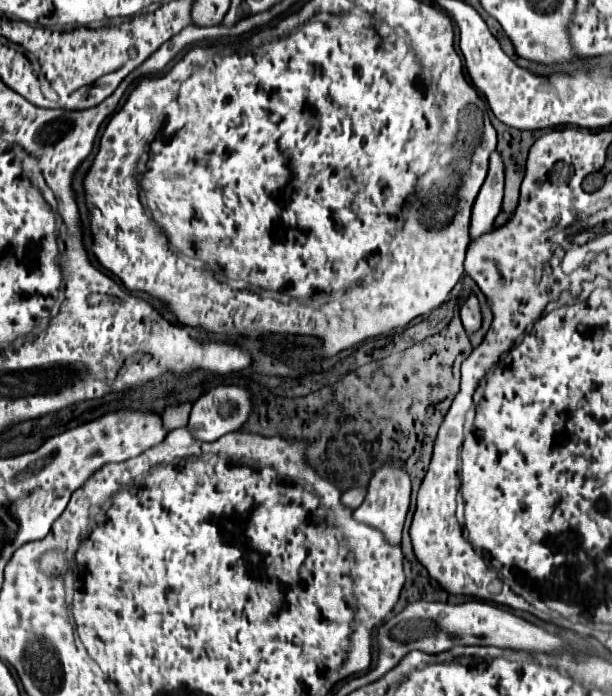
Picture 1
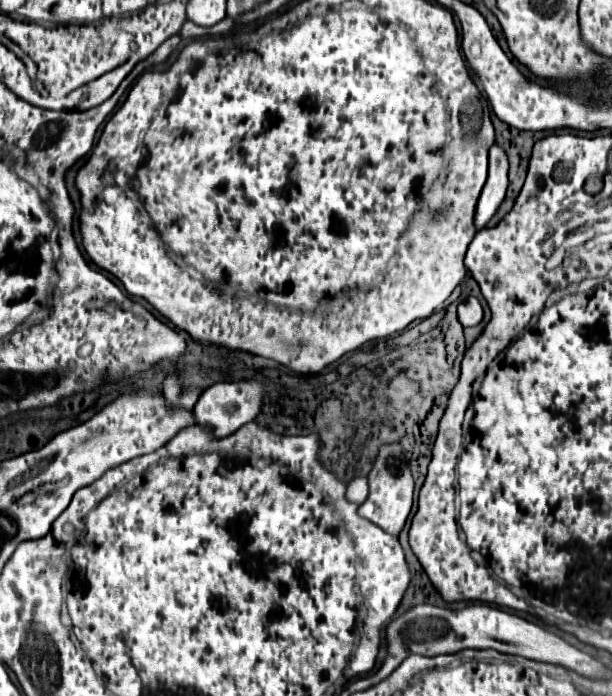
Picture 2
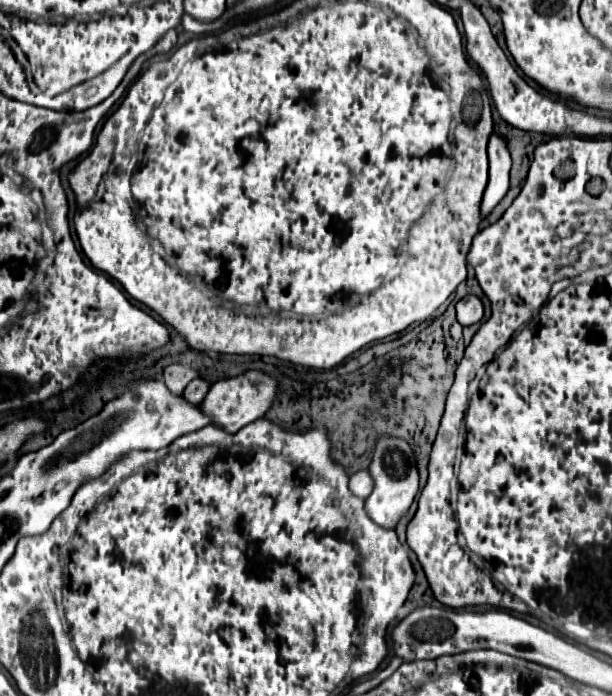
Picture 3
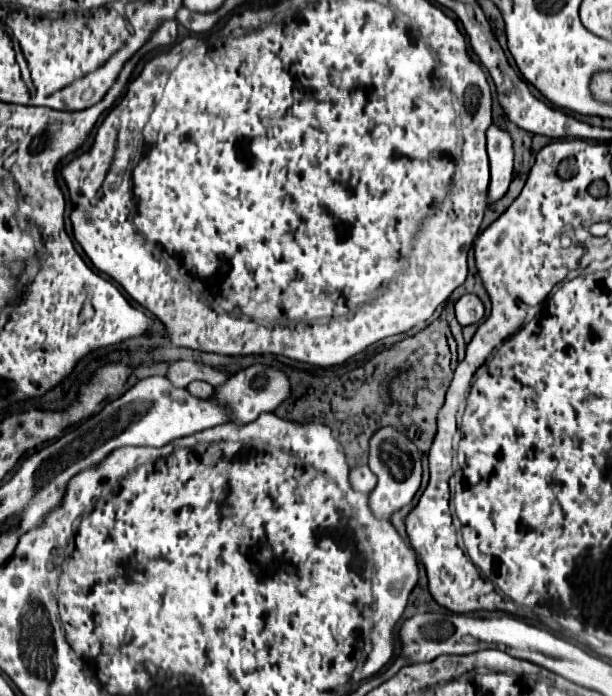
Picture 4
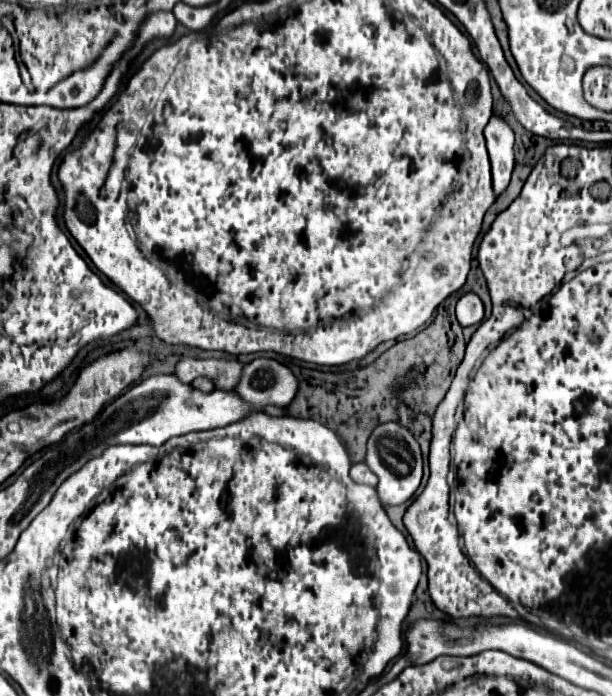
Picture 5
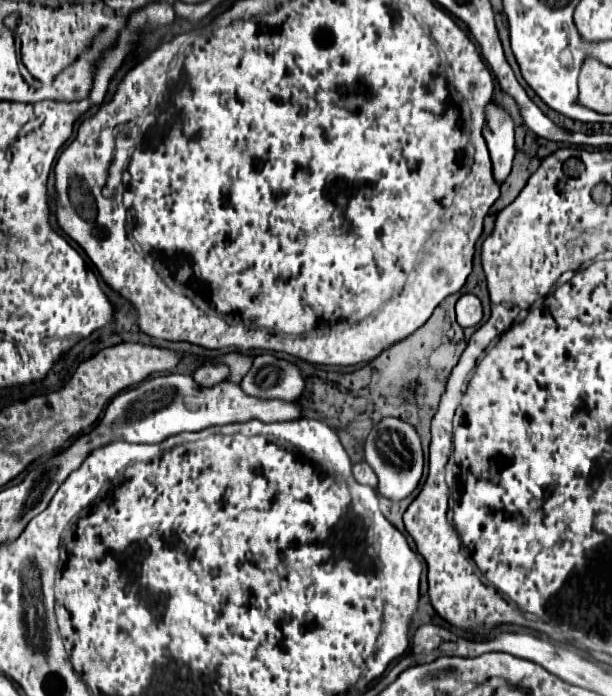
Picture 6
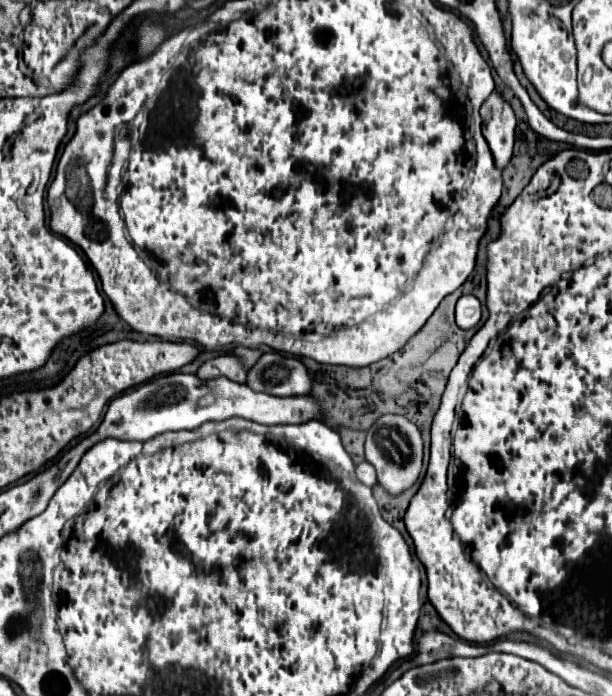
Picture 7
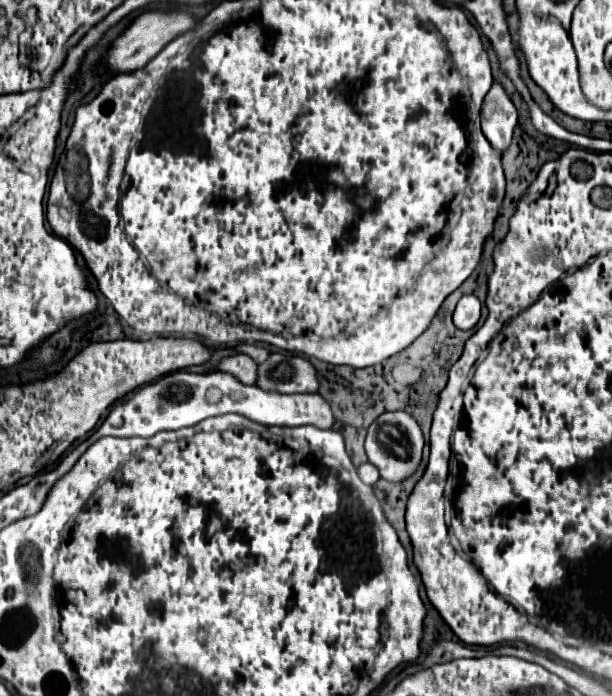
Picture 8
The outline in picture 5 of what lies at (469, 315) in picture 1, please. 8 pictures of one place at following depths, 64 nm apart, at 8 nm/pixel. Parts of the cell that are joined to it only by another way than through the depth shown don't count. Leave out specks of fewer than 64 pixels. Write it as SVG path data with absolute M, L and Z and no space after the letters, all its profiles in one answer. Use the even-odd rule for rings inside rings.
M464 294L456 304L456 318L460 326L472 326L482 322L484 318L484 304L476 294Z

